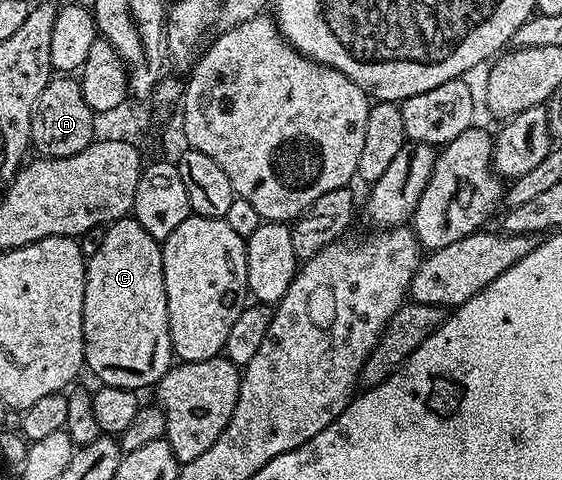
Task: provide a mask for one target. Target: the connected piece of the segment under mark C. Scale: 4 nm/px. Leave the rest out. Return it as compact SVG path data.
M129 216L119 218L117 222L111 223L104 230L104 238L98 244L98 252L94 252L87 259L84 272L84 311L82 312L82 324L84 325L84 361L87 369L93 370L101 379L105 386L117 386L137 392L143 391L143 386L155 387L160 381L160 377L173 365L174 355L172 352L172 341L170 340L170 328L168 327L168 305L166 304L166 284L164 283L164 273L162 272L162 246L142 224L138 224L135 217Z

